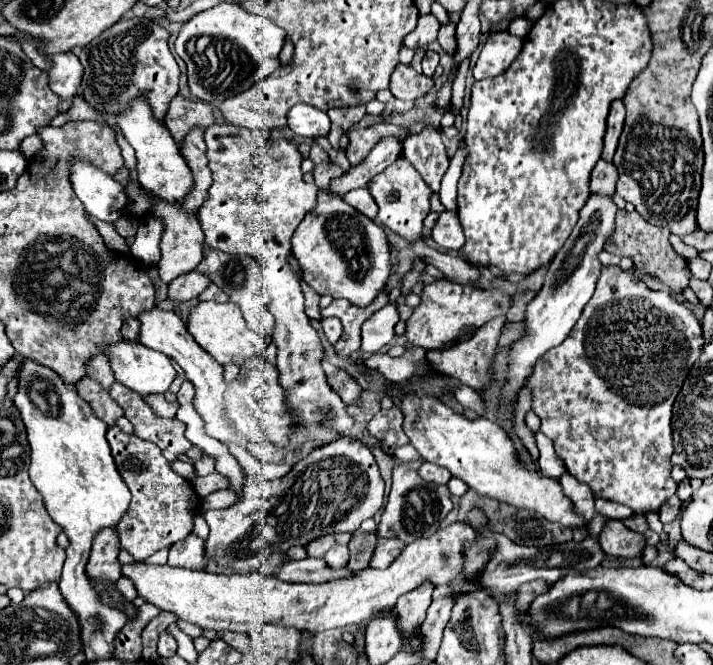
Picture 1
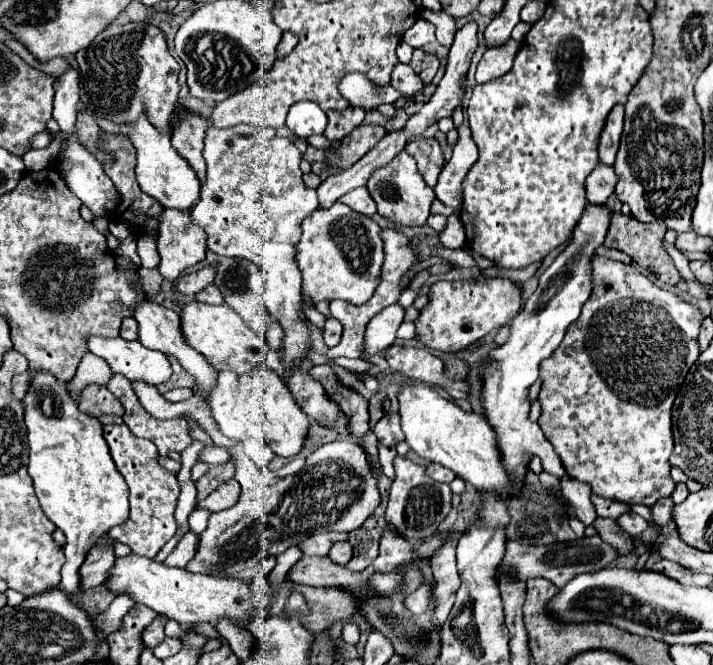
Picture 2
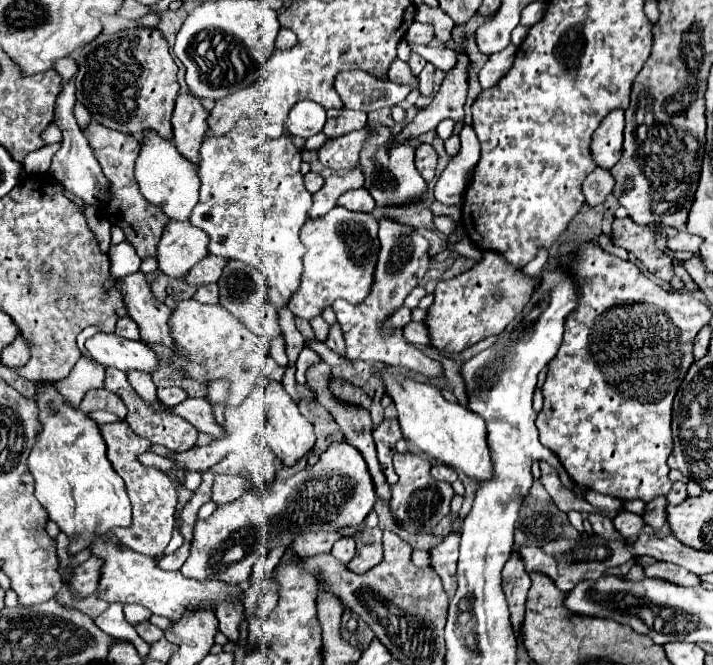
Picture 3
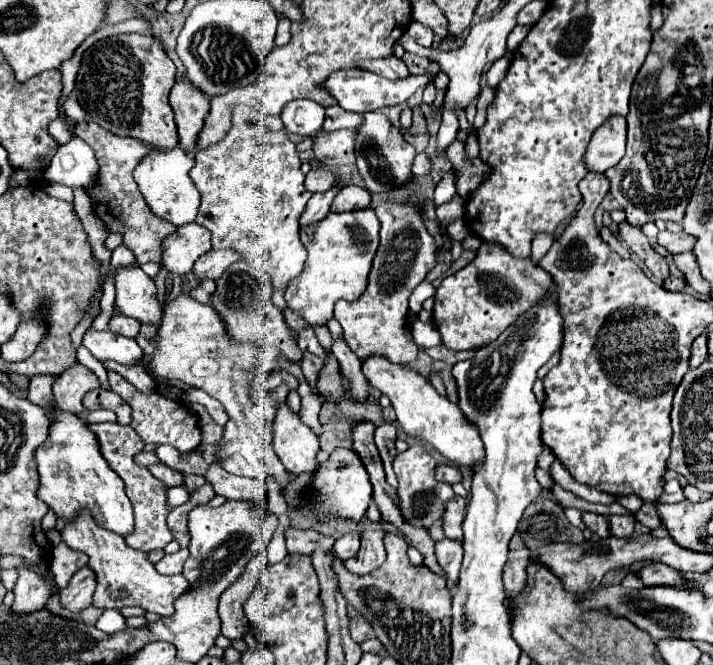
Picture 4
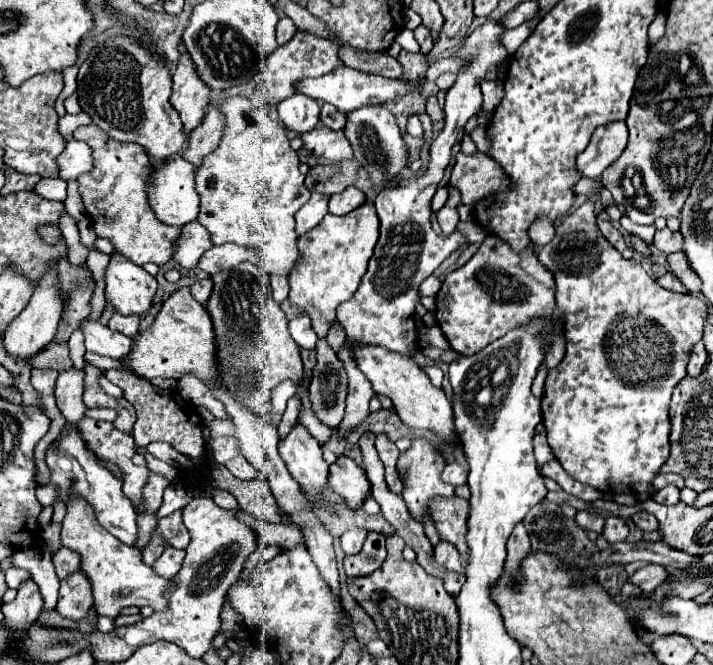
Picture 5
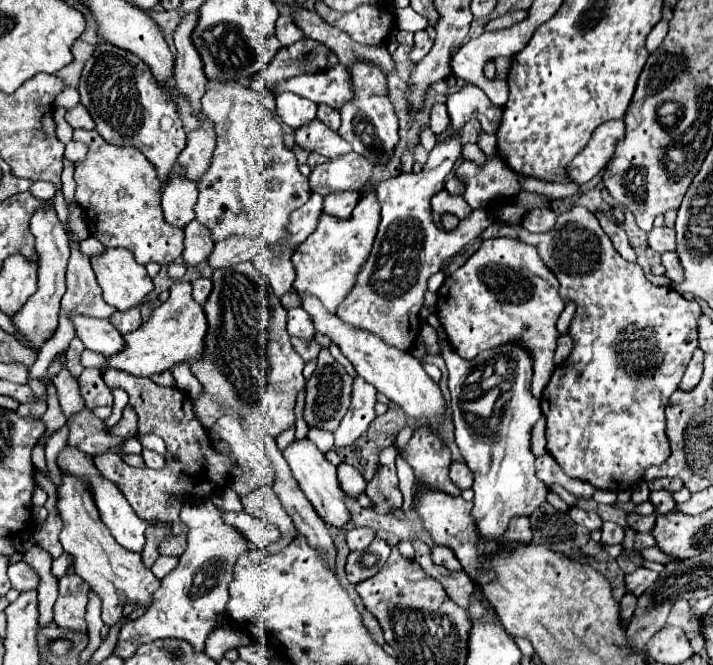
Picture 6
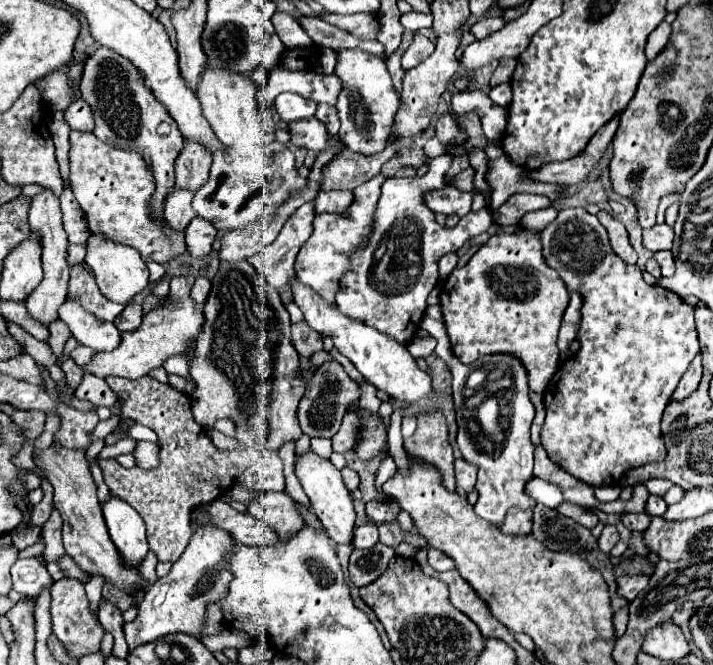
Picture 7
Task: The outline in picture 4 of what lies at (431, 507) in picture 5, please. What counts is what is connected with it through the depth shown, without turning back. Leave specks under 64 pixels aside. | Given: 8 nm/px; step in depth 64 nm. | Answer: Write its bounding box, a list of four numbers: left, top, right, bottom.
[442,496,466,542]

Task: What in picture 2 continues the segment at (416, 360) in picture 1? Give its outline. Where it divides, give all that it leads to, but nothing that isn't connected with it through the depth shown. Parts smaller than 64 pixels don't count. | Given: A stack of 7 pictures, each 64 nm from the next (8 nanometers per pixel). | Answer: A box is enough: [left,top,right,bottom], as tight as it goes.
[334,358,373,372]

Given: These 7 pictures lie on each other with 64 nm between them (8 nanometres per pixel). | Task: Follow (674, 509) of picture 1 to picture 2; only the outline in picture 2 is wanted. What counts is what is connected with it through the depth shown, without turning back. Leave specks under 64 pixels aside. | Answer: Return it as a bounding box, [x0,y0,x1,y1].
[650,498,672,526]

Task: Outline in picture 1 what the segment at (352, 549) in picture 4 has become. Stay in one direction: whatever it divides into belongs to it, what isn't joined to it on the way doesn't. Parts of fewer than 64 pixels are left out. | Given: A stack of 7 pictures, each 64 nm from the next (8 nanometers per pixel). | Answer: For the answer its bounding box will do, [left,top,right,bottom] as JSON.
[324,546,350,568]

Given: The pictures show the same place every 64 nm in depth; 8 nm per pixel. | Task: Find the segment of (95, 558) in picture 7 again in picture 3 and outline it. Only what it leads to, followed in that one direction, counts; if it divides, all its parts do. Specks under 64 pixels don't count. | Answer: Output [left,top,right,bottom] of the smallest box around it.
[90,532,240,620]

